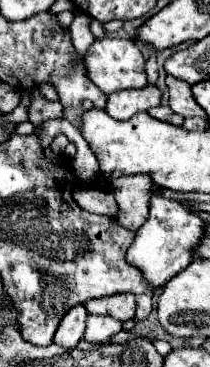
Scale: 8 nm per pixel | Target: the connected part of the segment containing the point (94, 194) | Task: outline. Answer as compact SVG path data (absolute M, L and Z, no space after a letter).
M78 187L74 193L74 201L92 213L116 217L118 215L118 205L116 199L110 191L100 191L100 189L90 189L90 187Z

